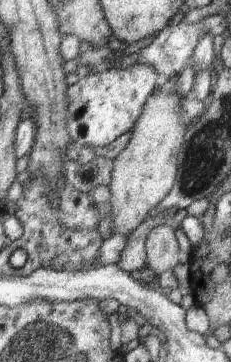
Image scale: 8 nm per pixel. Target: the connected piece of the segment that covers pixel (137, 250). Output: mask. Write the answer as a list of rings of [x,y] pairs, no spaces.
[[[175,207],[164,209],[164,212],[160,211],[156,216],[147,218],[138,228],[132,230],[127,240],[128,243],[118,260],[118,268],[127,273],[136,272],[136,270],[142,271],[144,264],[146,264],[144,244],[147,234],[157,226],[171,225],[176,212],[178,209]]]

